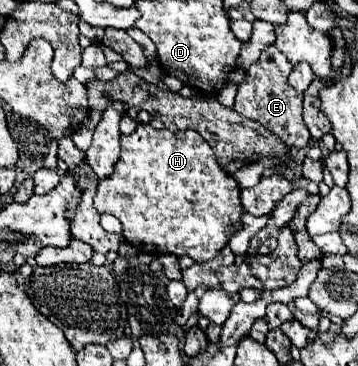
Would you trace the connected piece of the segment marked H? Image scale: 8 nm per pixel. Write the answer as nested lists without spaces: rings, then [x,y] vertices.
[[[138,125],[136,131],[130,133],[130,137],[122,137],[122,141],[122,159],[116,163],[116,171],[110,179],[98,183],[94,197],[98,213],[114,215],[124,227],[124,239],[138,251],[158,255],[172,253],[176,257],[188,255],[196,263],[212,261],[226,247],[230,231],[242,229],[240,217],[244,207],[240,201],[240,185],[234,177],[224,173],[224,169],[216,163],[210,145],[192,129],[182,131],[182,139],[178,139],[168,129],[156,131],[150,125]]]

